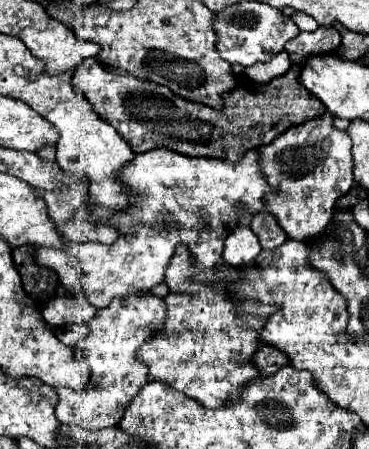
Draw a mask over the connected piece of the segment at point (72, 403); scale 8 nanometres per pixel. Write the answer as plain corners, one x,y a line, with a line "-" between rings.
153,293
117,297
109,307
99,309
99,315
89,321
89,335
83,339
79,349
79,357
91,367
89,387
85,393
75,393
65,387
57,389
57,419
63,425
77,425
93,431
119,425
125,413
123,407
127,409
129,401
147,383
147,367
135,357
135,351
163,327
165,317
165,303

